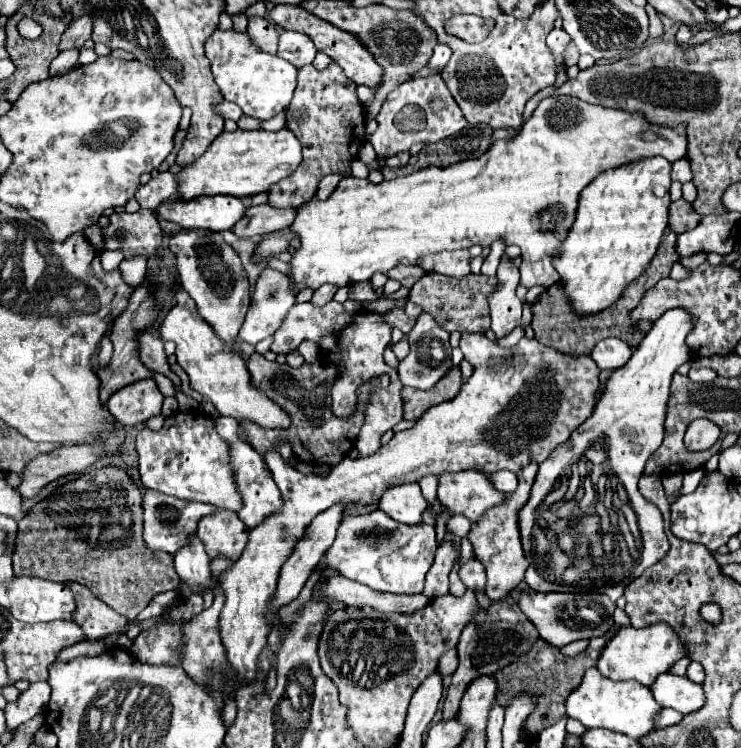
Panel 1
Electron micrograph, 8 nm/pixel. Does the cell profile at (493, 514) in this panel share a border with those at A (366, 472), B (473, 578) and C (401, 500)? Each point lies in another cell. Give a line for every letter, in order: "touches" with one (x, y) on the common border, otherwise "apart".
A: touches (526, 465)
B: touches (484, 569)
C: apart

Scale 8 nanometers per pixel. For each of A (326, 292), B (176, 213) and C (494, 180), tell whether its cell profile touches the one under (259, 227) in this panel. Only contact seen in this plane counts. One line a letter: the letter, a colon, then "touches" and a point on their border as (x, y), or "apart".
A: apart
B: touches (242, 217)
C: touches (294, 219)

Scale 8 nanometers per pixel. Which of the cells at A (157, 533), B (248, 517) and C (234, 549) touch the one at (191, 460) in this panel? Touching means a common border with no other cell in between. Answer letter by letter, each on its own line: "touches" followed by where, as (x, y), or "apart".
A: touches (182, 498)
B: touches (230, 463)
C: touches (227, 510)

